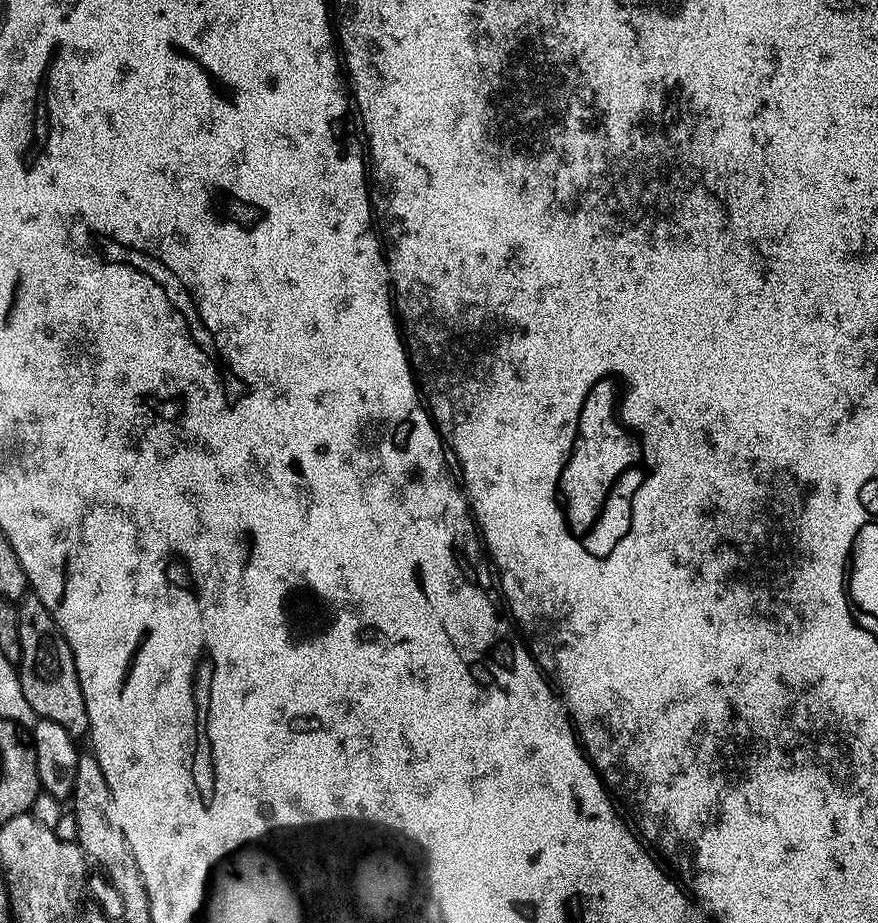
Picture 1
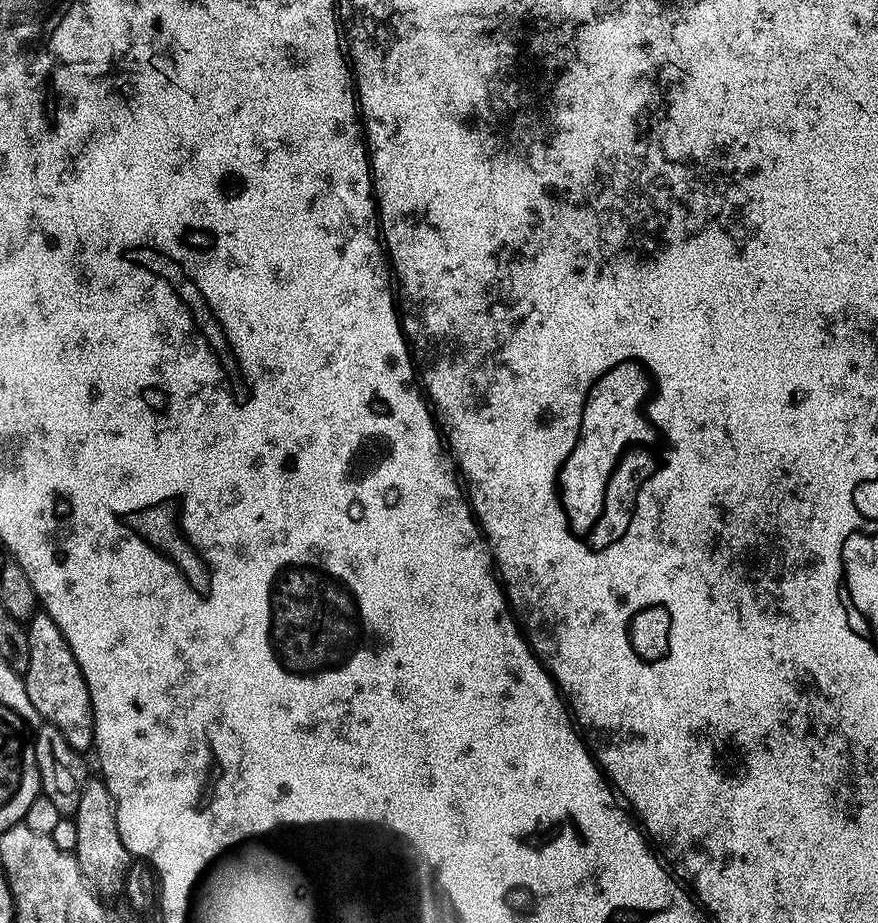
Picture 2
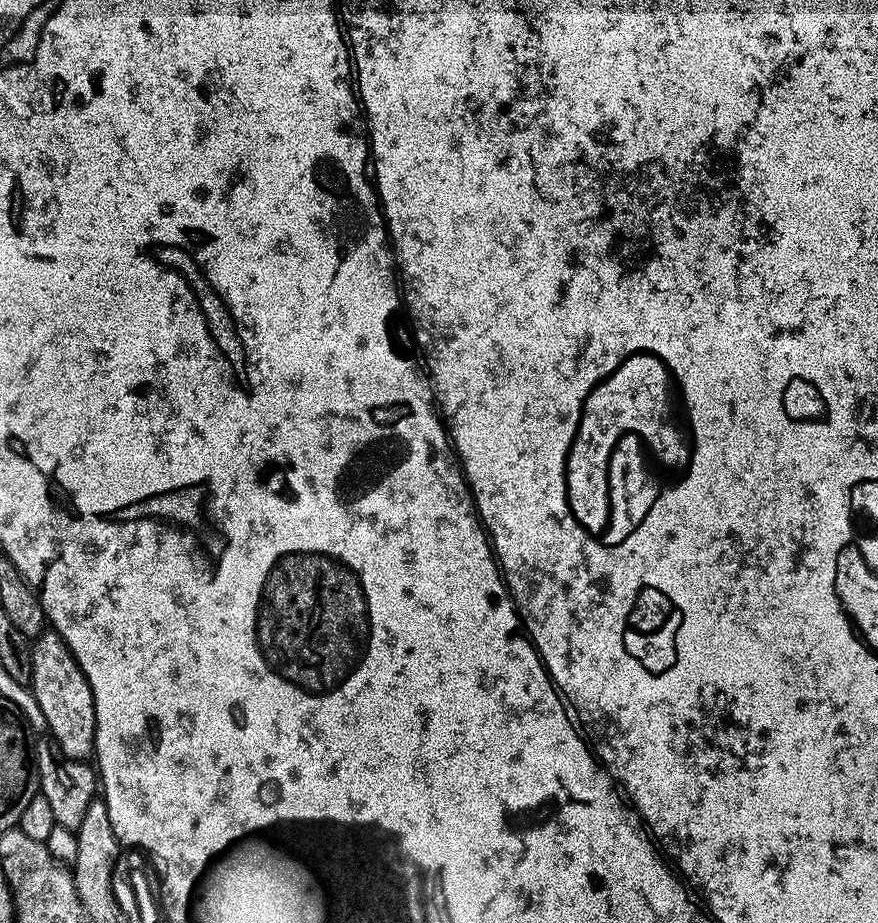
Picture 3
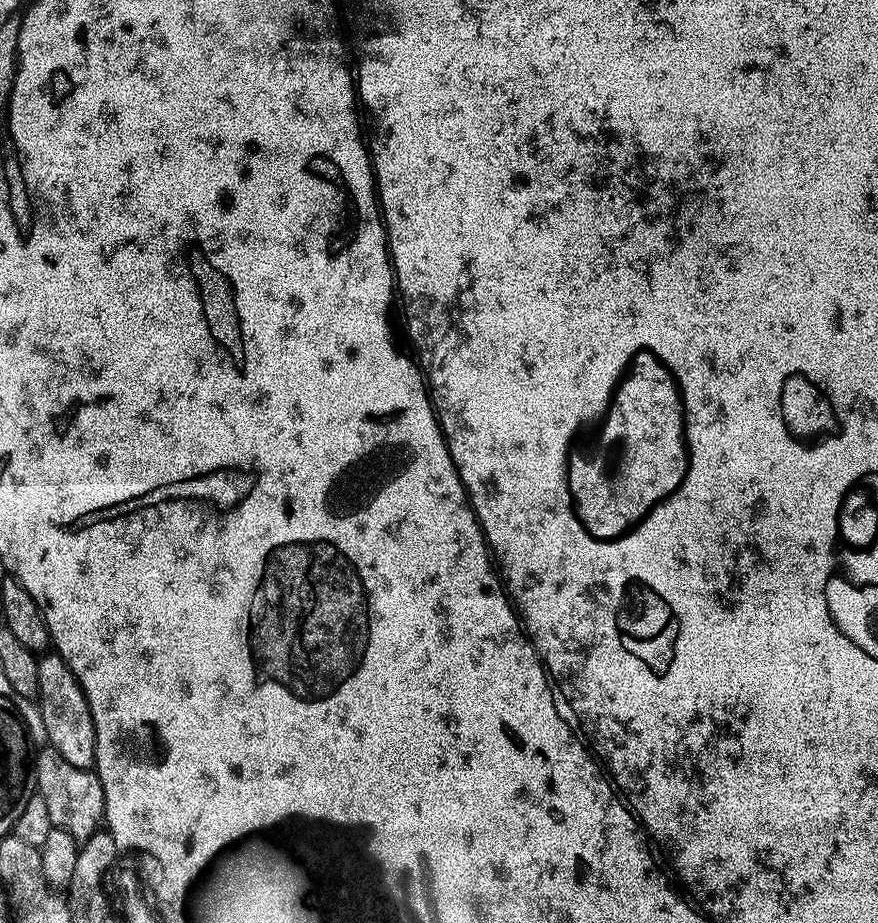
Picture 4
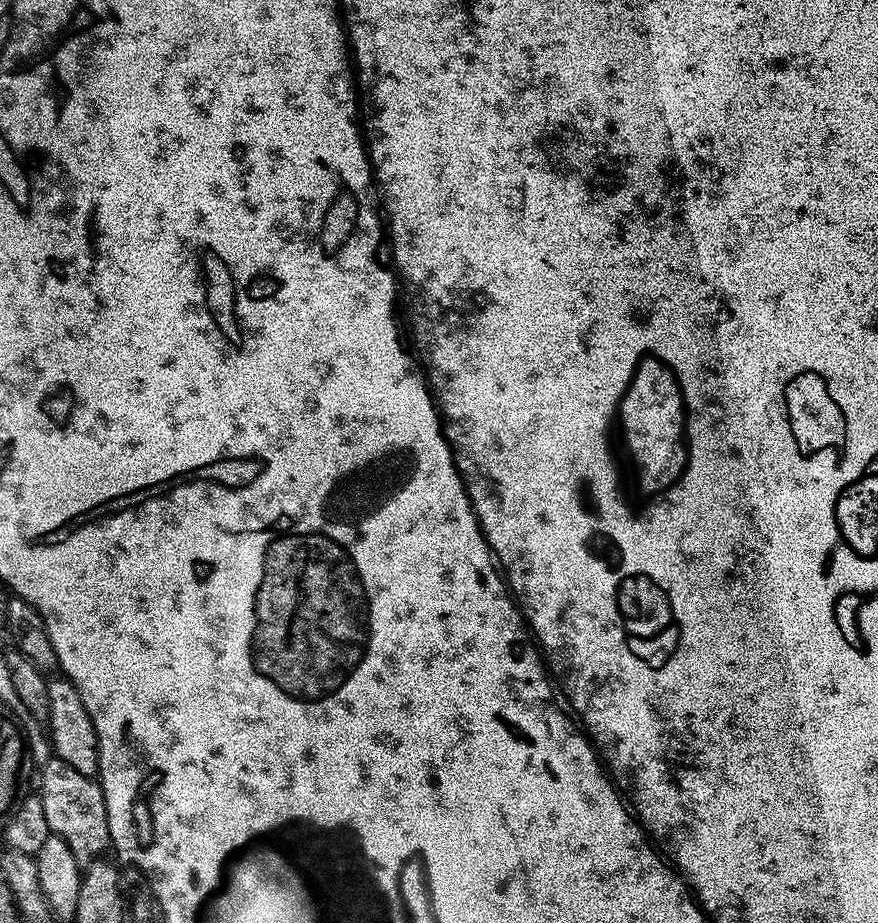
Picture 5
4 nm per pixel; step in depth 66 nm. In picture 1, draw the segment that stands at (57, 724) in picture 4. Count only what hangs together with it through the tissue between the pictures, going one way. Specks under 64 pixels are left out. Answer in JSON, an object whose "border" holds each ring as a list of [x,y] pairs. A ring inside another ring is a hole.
{"border":[[[29,594],[19,601],[16,613],[20,643],[18,675],[22,694],[26,694],[26,702],[30,702],[39,719],[58,722],[58,726],[62,726],[62,730],[66,730],[66,734],[70,734],[73,738],[87,737],[90,725],[86,714],[86,698],[78,682],[74,654],[66,638],[58,630],[50,610],[42,606],[42,602],[35,594]]]}

